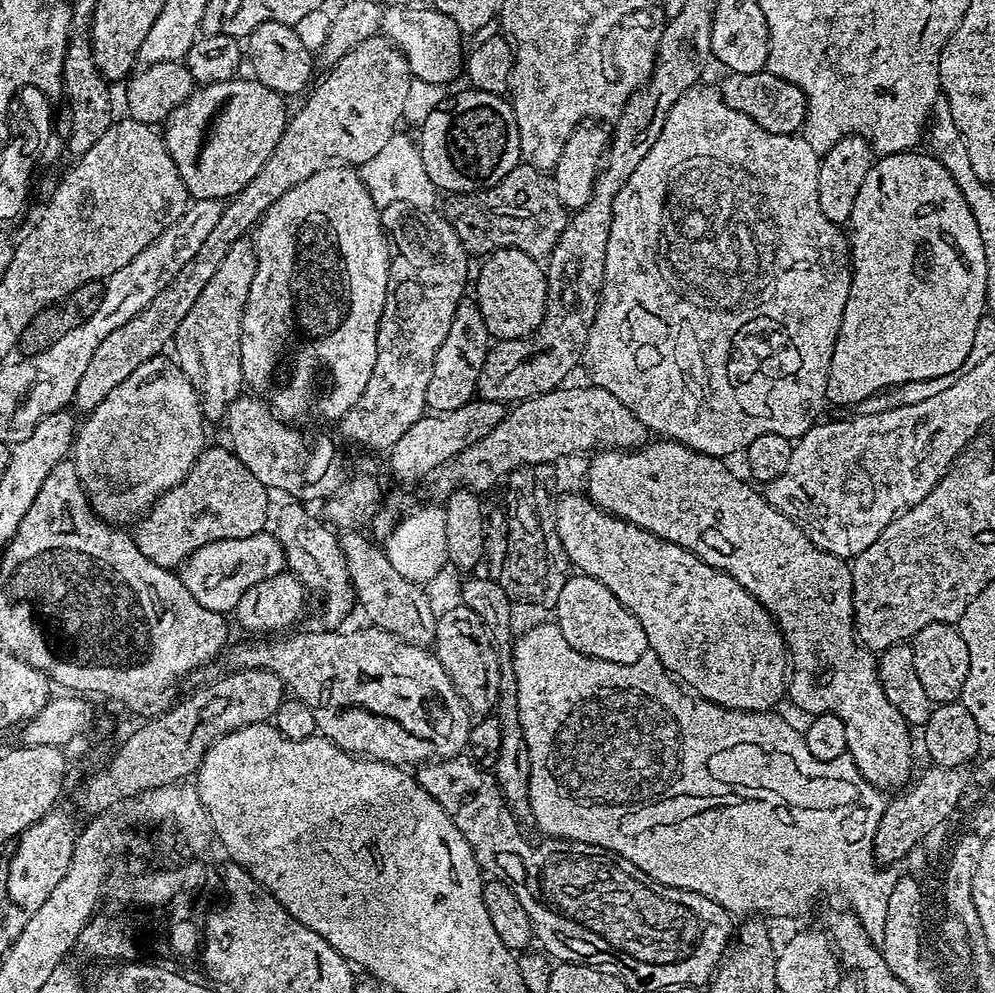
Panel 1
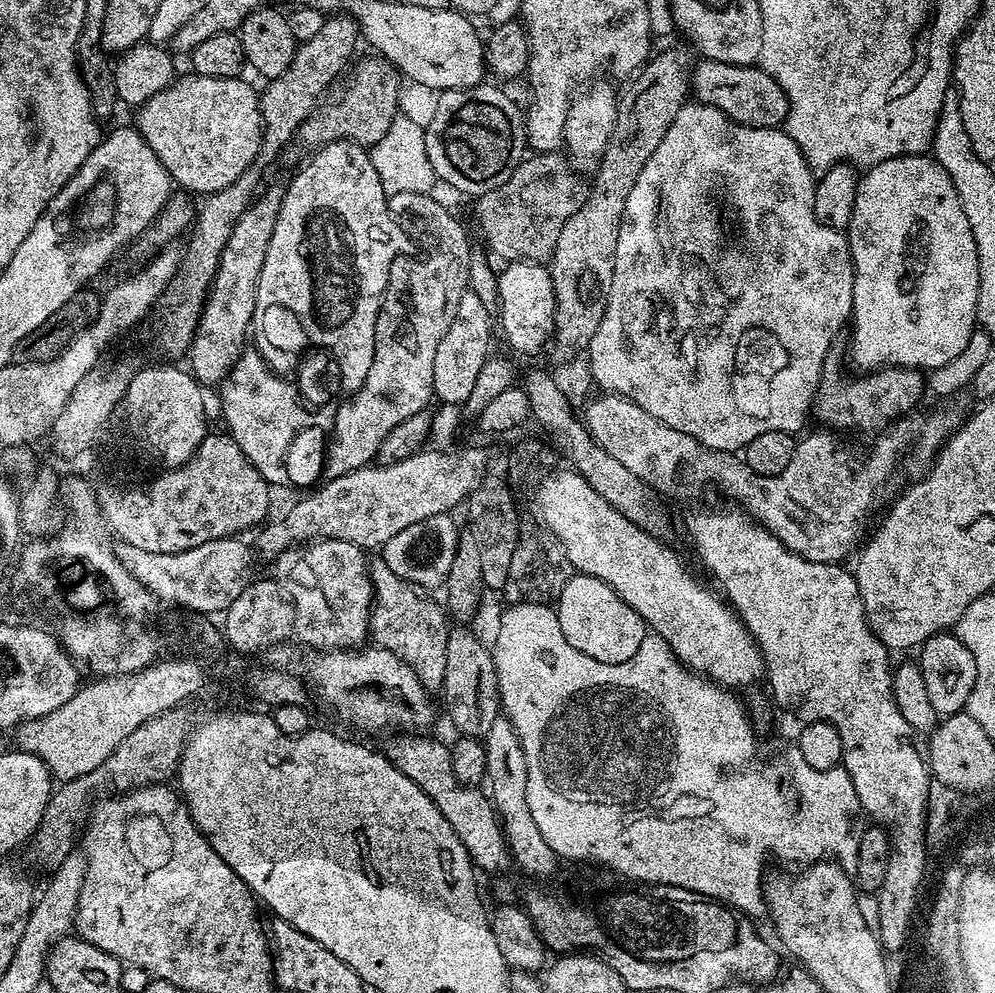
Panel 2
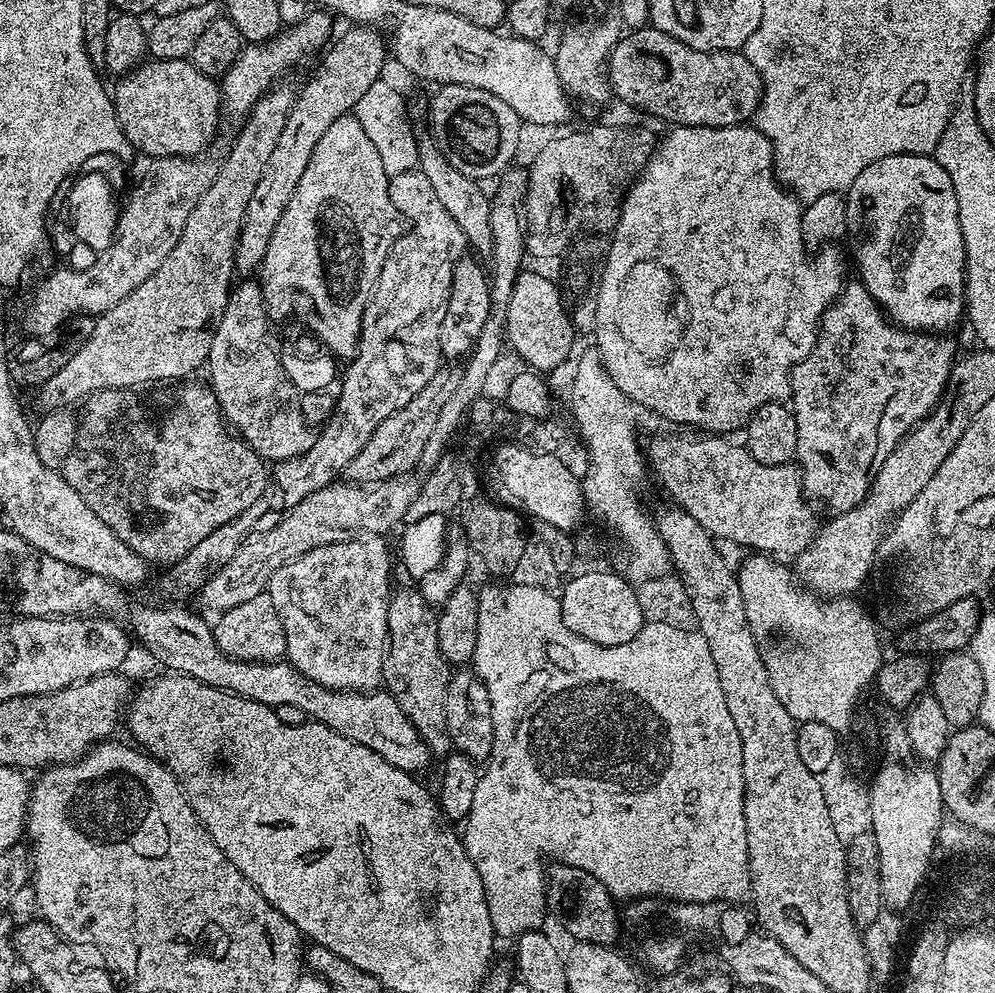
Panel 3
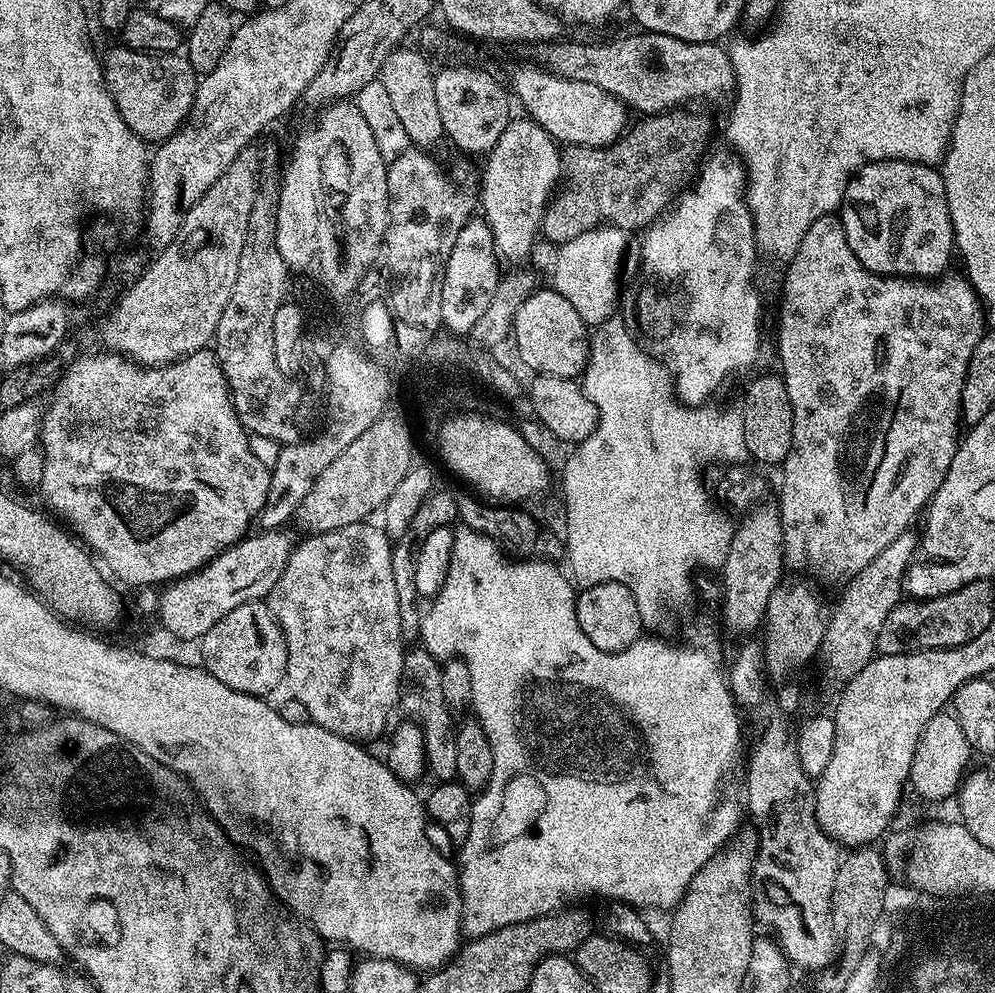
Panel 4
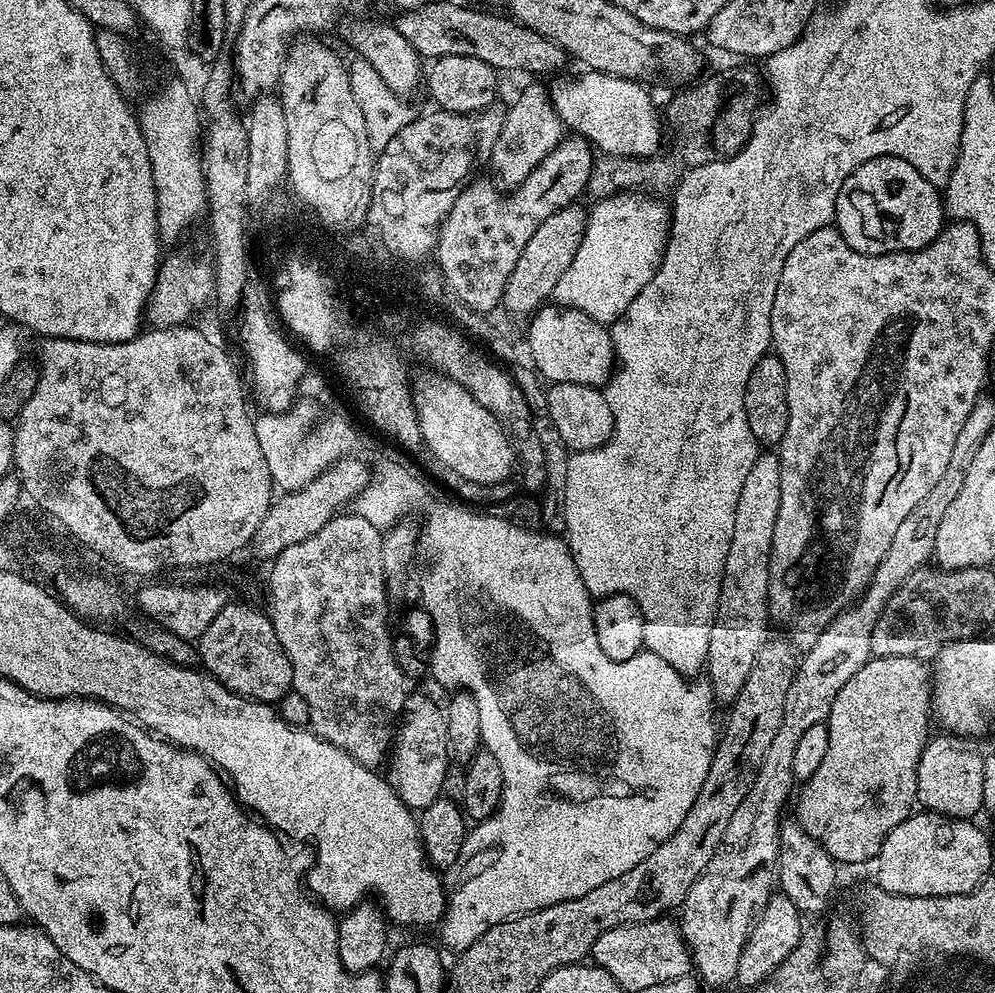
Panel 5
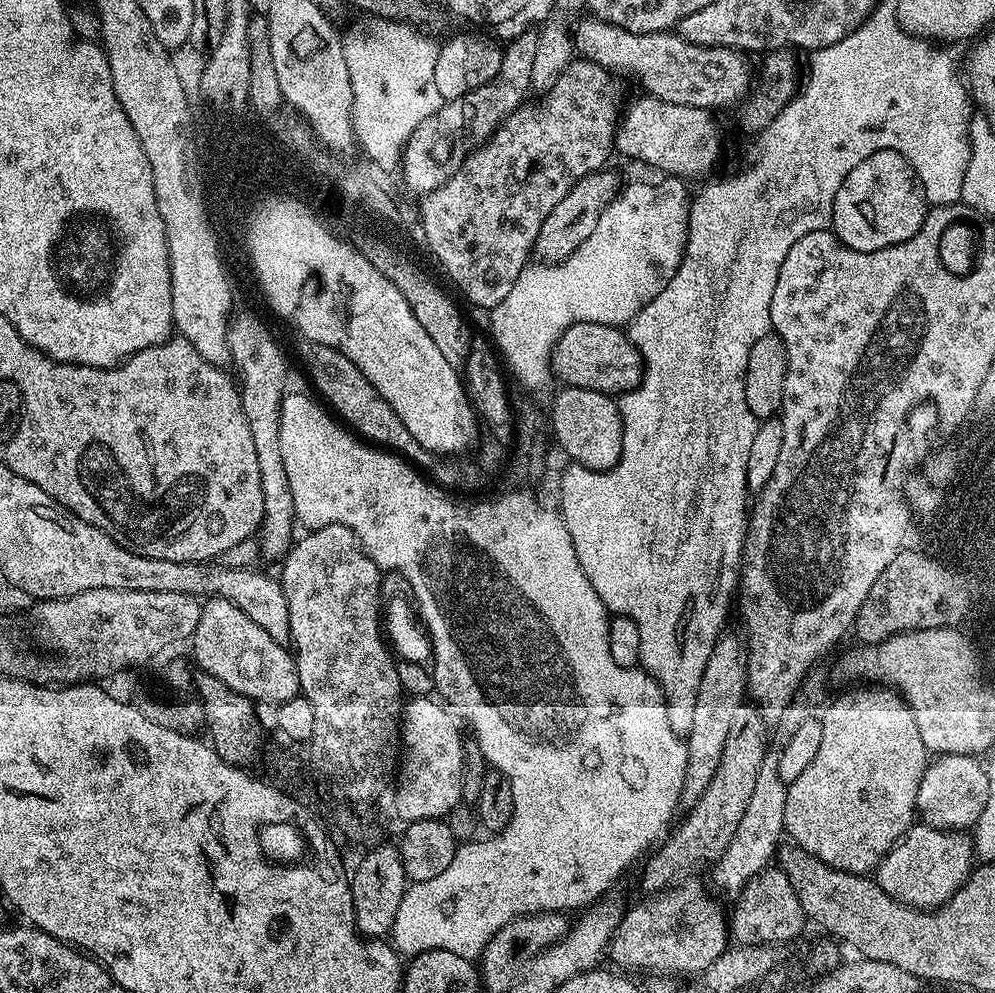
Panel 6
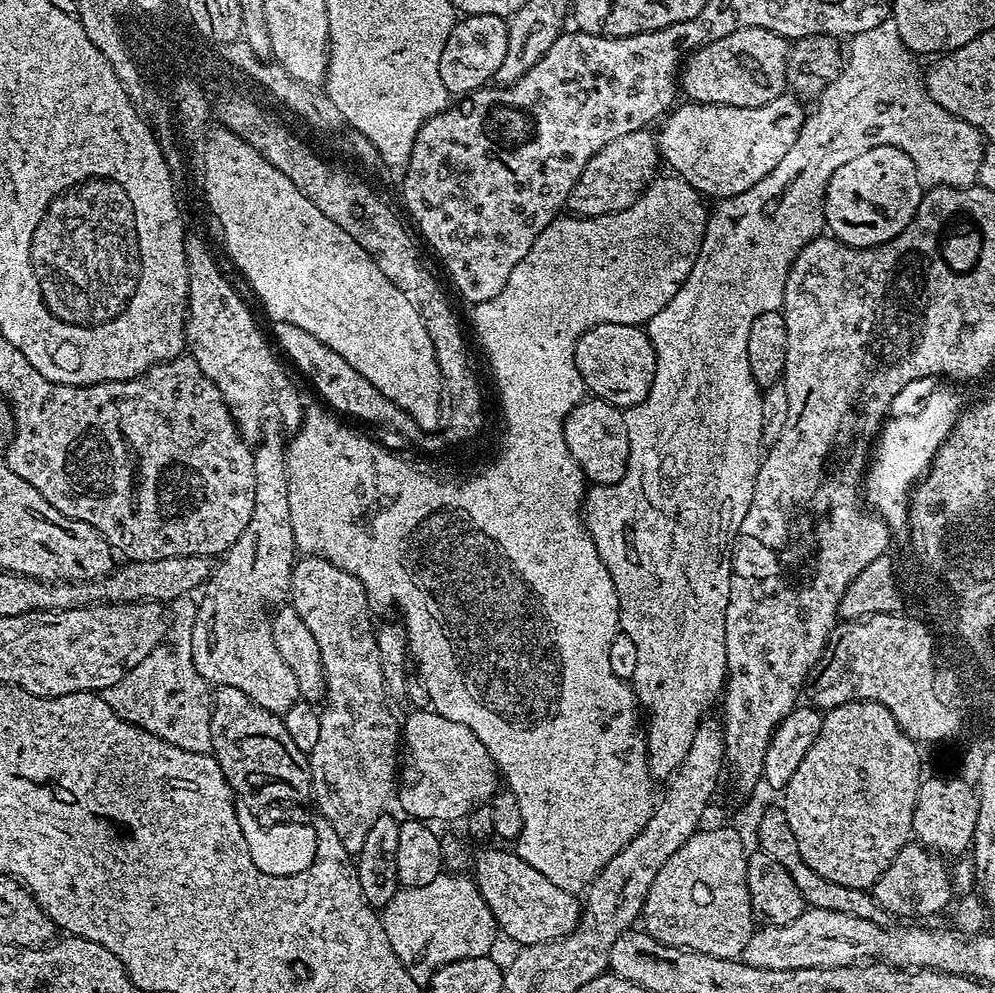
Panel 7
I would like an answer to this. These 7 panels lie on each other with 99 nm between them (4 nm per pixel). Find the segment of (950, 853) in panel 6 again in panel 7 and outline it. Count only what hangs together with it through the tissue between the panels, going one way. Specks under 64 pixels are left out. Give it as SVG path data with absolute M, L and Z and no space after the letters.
M909 842L898 850L894 862L880 875L870 891L873 900L885 913L904 922L924 922L927 916L936 916L952 900L952 880L948 868L937 853L927 849L919 842Z

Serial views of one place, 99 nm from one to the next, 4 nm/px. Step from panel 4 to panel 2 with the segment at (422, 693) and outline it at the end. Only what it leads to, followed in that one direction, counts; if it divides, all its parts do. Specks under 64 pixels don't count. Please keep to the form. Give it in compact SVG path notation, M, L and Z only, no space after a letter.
M380 554L369 557L368 576L372 586L369 616L371 641L410 665L428 691L439 691L445 680L446 646L450 631L449 625L446 626L448 618L443 607L430 598L427 587L395 574Z

